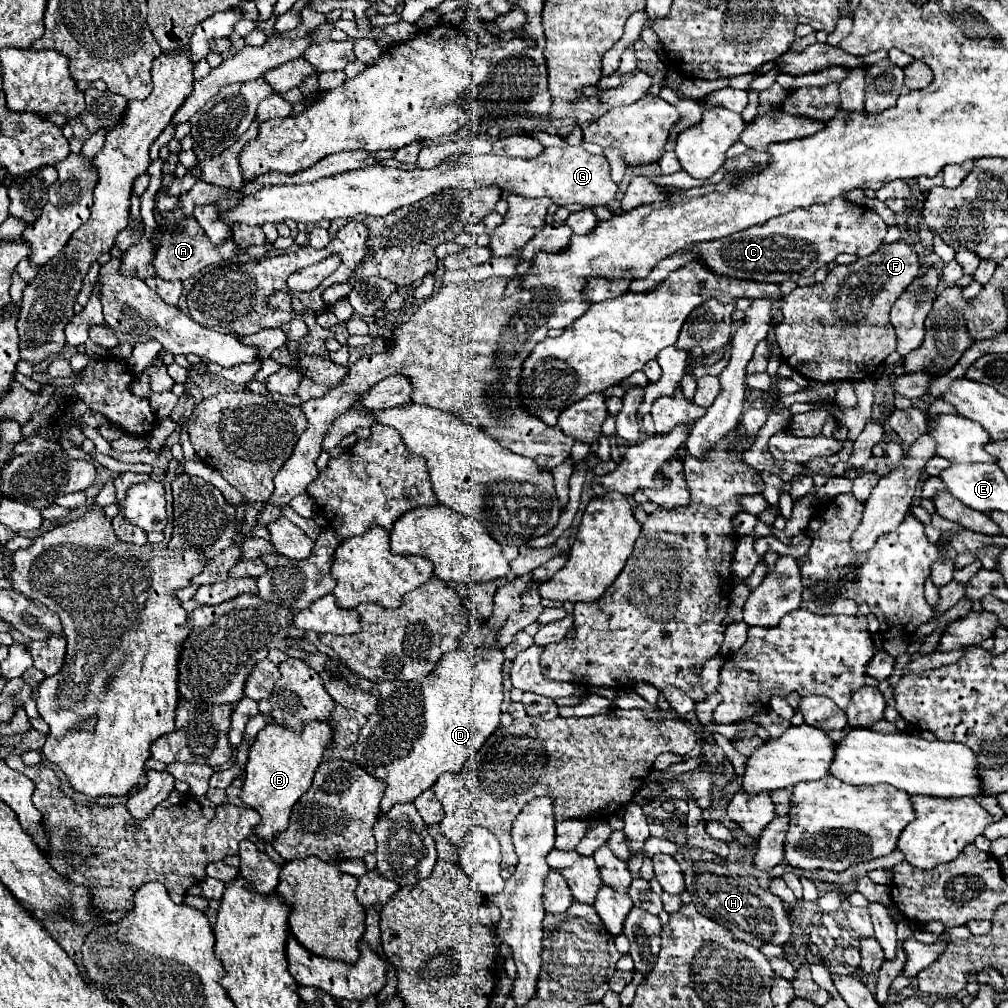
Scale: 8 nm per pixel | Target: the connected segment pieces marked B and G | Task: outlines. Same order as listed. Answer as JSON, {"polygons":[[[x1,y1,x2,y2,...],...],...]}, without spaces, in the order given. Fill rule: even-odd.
{"polygons":[[[270,718,266,728,256,736,256,742,250,748,250,756,244,768,244,786,240,790,240,800,254,808,260,814,260,824,254,828,254,836,272,844,276,834,288,826,290,810,296,800,310,788,314,770,322,762,324,750,328,748,334,736,334,728,328,722,308,722,304,734,292,734,284,726,276,726]],[[582,146,564,148,544,148,536,158,504,158,494,154,484,156,458,156,456,160,442,162,436,168,386,168,368,166,360,170,350,170,344,174,334,174,310,184,284,184,284,186,264,186,258,192,242,198,242,202,224,214,224,222,262,226,266,222,278,224,286,218,296,222,318,222,322,218,354,218,358,214,366,216,386,216,388,212,414,204,430,194,442,192,446,188,458,190,478,190,486,186,498,186,506,194,518,194,526,198,546,196,558,206,584,204,584,206,606,206,618,192,618,186,610,180,610,164,602,154,590,154]]]}

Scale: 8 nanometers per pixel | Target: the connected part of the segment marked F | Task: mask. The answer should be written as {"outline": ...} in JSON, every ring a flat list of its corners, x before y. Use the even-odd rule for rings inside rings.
{"outline":[[894,242,880,246,872,256,858,258,846,266,834,266,824,282,794,288,782,302,782,322,774,328,776,340,782,350,782,360,788,362,798,374,814,382,842,382,866,380,876,372,884,358,896,350,896,332,888,320,892,304,906,290,918,274,918,258,912,246]]}

